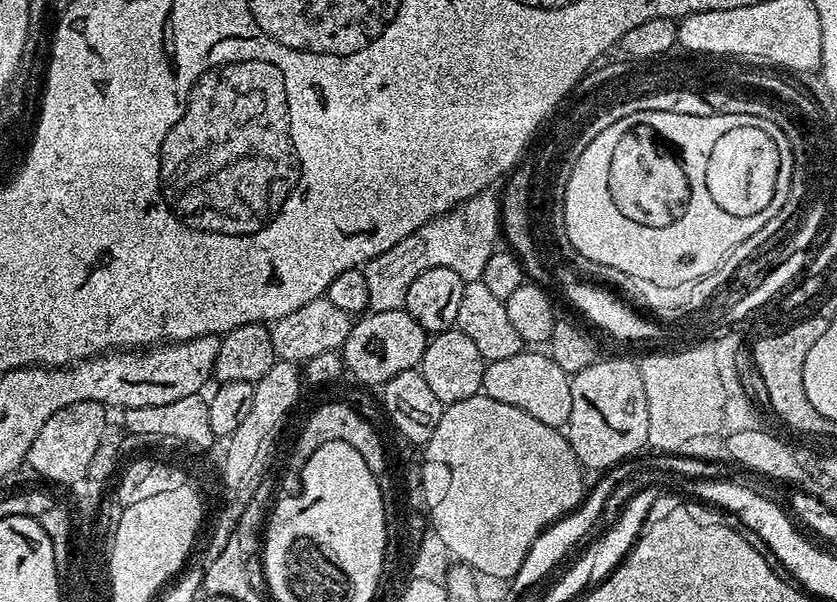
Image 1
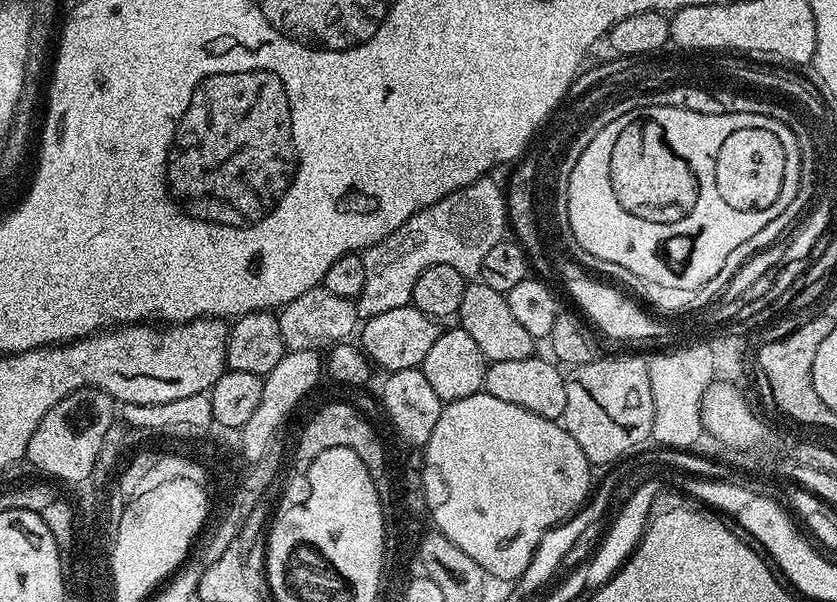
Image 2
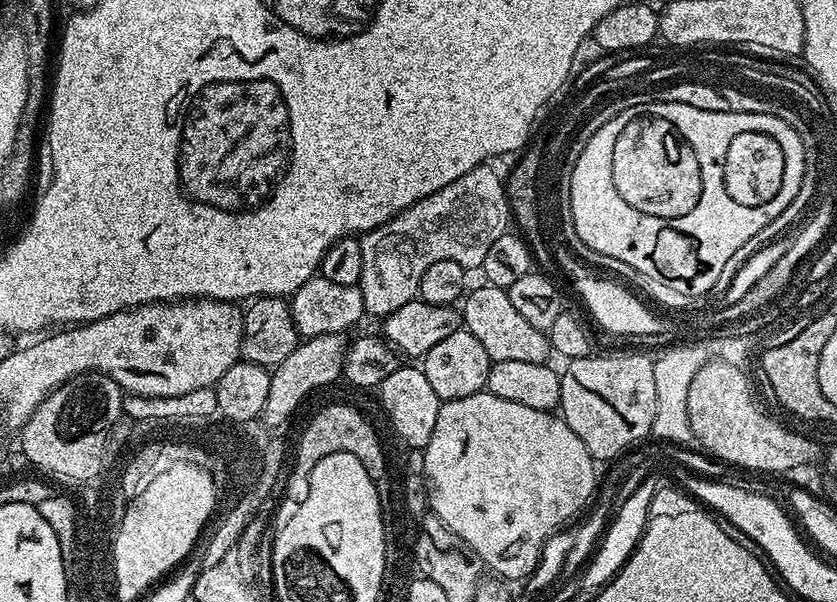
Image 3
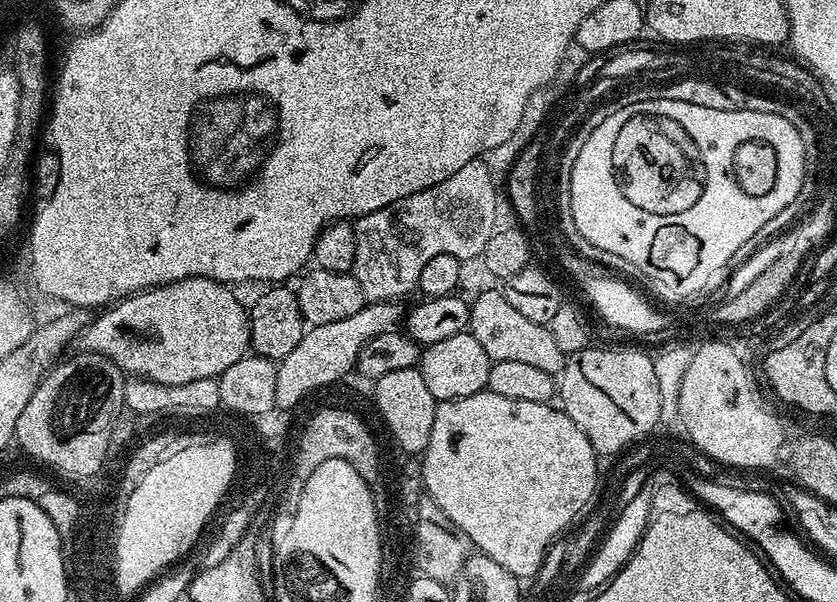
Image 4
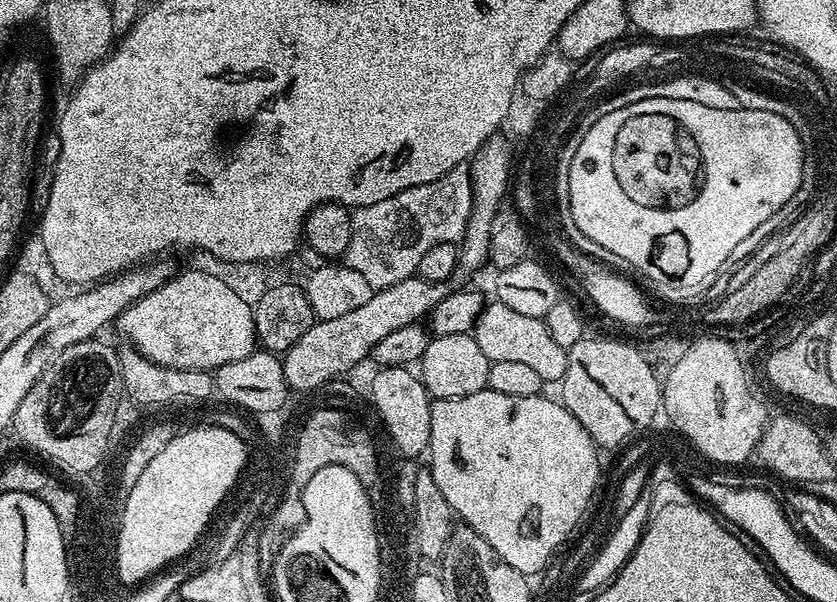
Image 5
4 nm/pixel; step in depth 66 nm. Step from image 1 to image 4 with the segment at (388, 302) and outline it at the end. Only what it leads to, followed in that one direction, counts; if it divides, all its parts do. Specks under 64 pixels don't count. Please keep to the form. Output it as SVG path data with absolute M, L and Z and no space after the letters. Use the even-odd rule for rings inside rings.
M476 157L462 166L457 173L450 174L445 181L399 199L382 210L374 211L373 214L356 218L356 256L352 273L361 284L367 301L394 302L411 291L414 292L423 267L437 254L454 254L462 262L479 259L483 255L500 213L496 184L485 162L485 159Z

